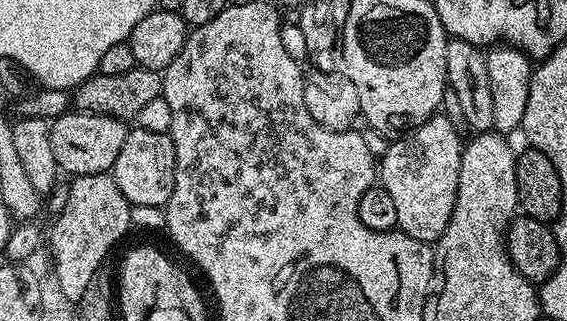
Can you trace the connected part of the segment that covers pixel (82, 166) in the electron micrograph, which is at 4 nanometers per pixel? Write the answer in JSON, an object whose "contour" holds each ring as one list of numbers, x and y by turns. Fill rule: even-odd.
{"contour":[[78,110,63,112,50,121,50,125,49,142,53,145,53,158,57,158,60,173,67,175,68,172,68,177,71,178,85,174,110,173,117,162,117,154,121,154,121,145,125,143,129,131,128,125,116,116,102,116,96,112,80,112]]}

